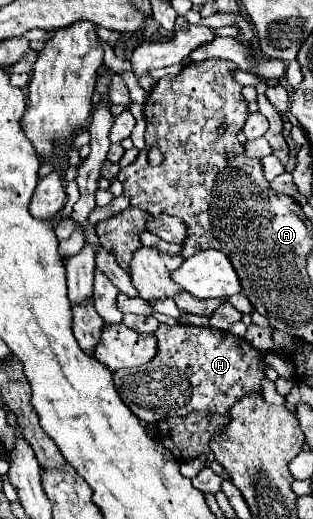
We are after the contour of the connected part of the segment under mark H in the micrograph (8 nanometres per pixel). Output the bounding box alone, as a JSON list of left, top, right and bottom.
[113,323,267,423]

